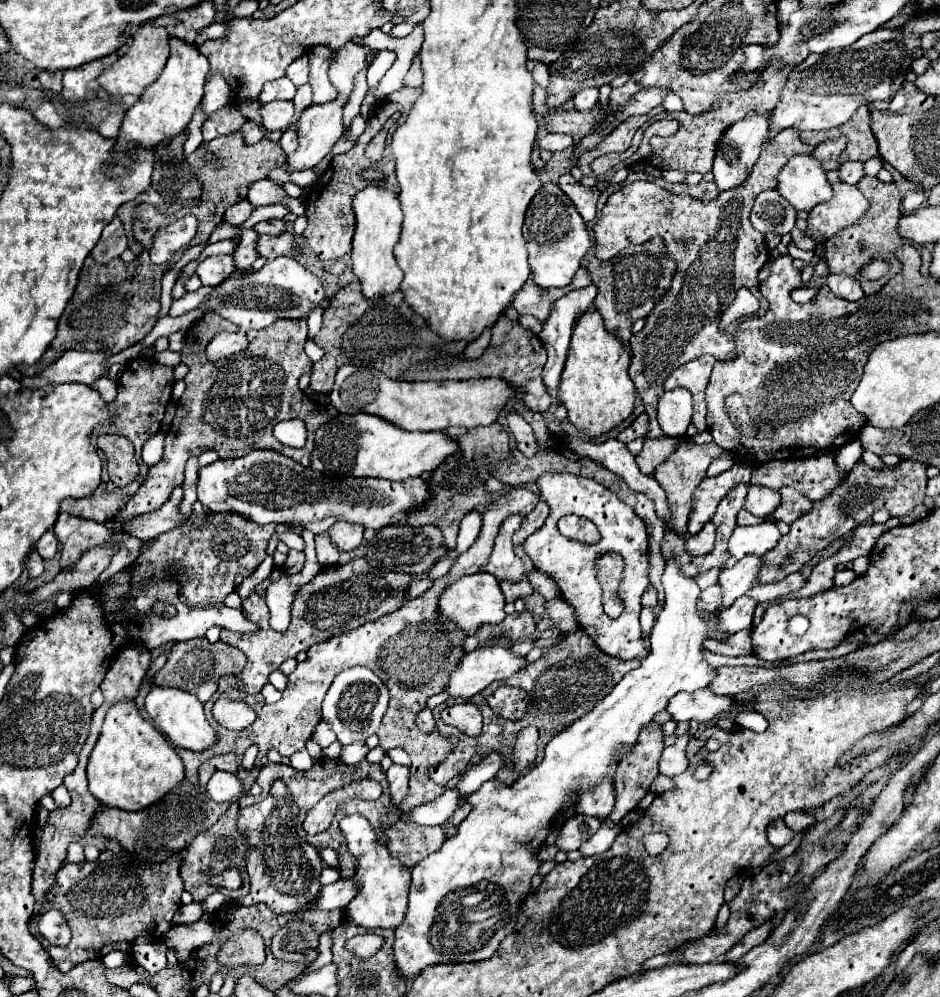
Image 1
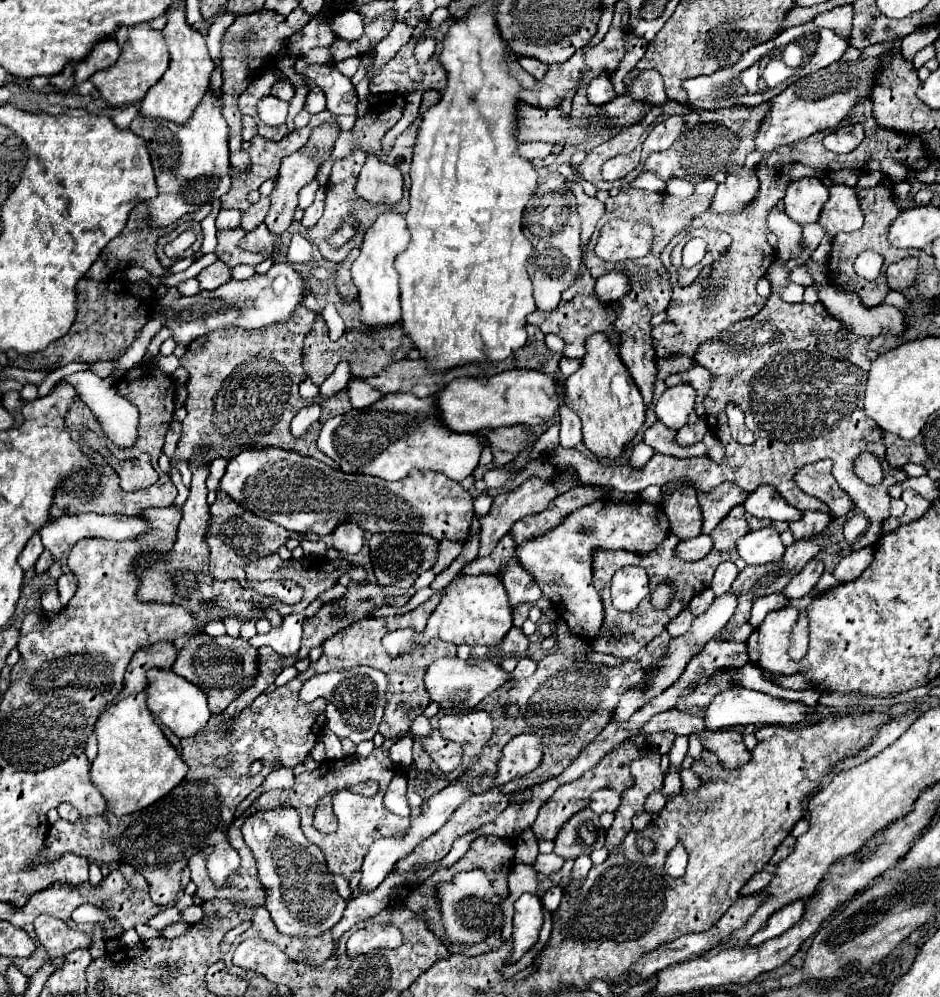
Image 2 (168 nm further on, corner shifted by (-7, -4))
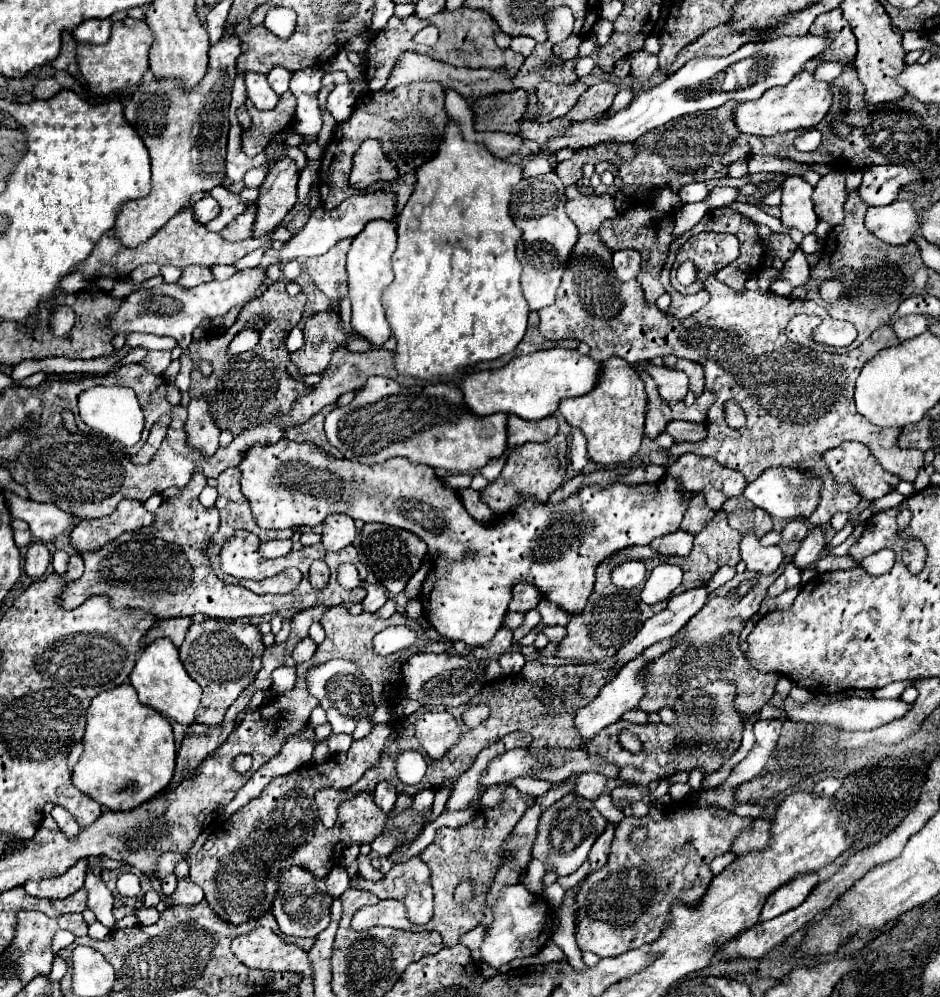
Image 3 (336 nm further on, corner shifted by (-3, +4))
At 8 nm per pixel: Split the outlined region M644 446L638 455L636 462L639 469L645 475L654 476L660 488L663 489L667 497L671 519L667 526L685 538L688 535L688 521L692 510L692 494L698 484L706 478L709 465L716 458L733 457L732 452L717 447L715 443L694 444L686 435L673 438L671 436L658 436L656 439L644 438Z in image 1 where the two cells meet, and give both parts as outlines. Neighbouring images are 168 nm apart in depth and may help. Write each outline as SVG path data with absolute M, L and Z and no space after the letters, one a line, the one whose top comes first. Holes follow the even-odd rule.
M657 435L656 439L648 437L644 439L643 449L636 455L636 462L641 472L650 476L653 476L654 470L662 462L667 461L673 455L677 446L690 440L686 435L678 438Z
M689 440L677 446L673 455L654 470L653 476L659 483L660 488L665 492L668 508L671 512L671 519L667 526L683 538L688 535L688 521L692 510L692 494L698 484L706 478L706 472L711 462L719 458L719 456L733 457L733 454L724 448L717 447L715 443L700 445L694 444L693 441Z

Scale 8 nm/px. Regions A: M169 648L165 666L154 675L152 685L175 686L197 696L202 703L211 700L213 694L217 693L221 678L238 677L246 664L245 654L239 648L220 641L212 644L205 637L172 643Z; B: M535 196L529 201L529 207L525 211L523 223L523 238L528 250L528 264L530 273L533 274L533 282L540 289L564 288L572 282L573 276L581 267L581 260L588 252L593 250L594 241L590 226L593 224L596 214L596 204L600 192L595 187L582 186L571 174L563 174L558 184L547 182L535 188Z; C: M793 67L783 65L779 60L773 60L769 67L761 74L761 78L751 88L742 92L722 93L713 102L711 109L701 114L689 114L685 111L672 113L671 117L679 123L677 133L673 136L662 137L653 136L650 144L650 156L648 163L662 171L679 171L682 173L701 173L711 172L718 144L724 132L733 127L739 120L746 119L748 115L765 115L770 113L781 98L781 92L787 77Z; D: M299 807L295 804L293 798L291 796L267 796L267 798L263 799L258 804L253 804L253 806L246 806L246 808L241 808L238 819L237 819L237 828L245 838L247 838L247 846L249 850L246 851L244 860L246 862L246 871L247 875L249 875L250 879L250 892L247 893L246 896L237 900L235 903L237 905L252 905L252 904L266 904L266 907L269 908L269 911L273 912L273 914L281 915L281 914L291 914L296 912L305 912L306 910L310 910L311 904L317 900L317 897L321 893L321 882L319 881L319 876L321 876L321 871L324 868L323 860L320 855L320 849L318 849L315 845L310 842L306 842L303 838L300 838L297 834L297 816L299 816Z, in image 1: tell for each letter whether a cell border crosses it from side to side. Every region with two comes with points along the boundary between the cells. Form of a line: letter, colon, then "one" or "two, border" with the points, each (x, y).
A: one
B: two, border (558, 184), (560, 189), (572, 201), (580, 217), (589, 226)
C: one
D: one

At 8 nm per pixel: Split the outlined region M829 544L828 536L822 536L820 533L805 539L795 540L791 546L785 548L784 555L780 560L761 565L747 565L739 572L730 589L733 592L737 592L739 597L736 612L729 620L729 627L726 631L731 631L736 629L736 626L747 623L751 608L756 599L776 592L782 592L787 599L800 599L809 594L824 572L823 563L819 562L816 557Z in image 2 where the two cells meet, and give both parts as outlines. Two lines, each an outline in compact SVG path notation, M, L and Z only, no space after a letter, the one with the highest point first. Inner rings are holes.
M820 533L805 539L801 538L795 540L791 546L785 548L784 555L780 560L761 565L747 565L741 572L739 572L730 589L733 592L737 592L739 597L736 612L729 620L729 627L726 631L731 631L736 629L736 626L747 623L751 608L756 599L769 596L769 594L774 594L776 592L781 592L781 590L792 581L792 578L800 573L810 560L816 559L818 553L823 551L829 544L828 536L822 536Z
M812 559L800 573L796 574L792 581L784 587L781 592L787 599L800 599L809 594L816 586L824 572L824 565L817 559Z

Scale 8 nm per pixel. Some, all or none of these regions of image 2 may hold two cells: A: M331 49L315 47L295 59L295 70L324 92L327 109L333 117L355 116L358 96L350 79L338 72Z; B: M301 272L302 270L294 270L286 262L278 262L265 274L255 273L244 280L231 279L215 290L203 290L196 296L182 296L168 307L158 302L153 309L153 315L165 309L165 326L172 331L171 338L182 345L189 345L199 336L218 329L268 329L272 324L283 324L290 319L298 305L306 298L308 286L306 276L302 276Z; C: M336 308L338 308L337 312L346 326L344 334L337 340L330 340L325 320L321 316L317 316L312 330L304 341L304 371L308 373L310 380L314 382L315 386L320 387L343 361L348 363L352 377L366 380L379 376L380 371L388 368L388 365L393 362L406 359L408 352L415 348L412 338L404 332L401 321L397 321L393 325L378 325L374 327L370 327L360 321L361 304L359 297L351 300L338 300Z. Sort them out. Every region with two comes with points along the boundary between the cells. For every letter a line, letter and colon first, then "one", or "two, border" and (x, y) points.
A: two, border (302, 56), (307, 63), (333, 63)
B: one
C: one

